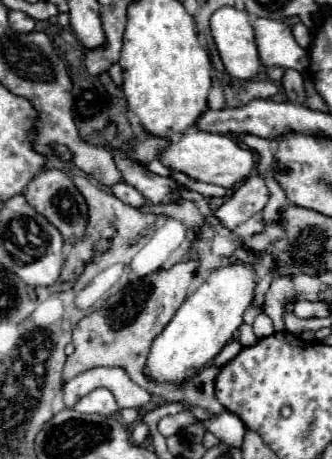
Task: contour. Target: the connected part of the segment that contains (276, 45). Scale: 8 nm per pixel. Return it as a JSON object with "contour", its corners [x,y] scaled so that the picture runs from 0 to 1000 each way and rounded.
{"contour":[[[768,37],[762,63],[792,142],[883,146],[901,159],[925,155],[931,115],[889,94],[877,63],[852,46],[810,37]]]}

